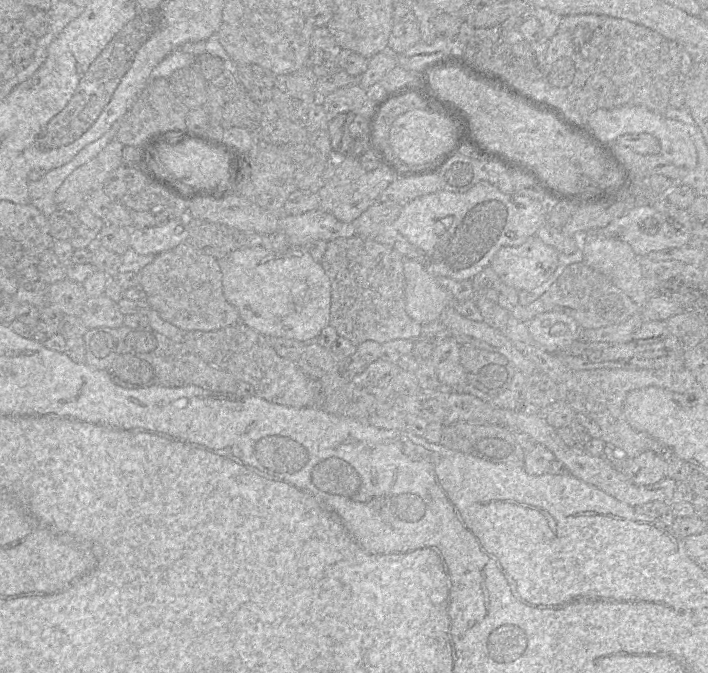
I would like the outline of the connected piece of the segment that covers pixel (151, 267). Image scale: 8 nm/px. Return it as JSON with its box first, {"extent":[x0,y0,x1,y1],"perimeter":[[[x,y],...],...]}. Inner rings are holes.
{"extent":[139,243,240,333],"perimeter":[[[182,243],[155,256],[153,261],[139,272],[139,284],[145,291],[145,300],[150,305],[151,310],[155,310],[164,321],[176,326],[185,333],[191,331],[217,331],[240,322],[237,309],[224,297],[219,261],[195,249],[188,243]]]}

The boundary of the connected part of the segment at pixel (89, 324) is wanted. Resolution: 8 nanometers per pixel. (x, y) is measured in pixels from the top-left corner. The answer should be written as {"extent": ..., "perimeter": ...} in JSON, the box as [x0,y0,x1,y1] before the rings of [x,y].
{"extent":[79,295,124,330],"perimeter":[[[104,295],[89,297],[79,318],[87,330],[100,327],[118,328],[124,322],[124,315],[118,304]]]}

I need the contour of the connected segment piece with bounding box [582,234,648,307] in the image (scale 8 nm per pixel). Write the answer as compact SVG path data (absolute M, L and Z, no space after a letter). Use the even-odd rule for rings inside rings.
M584 234L582 262L605 275L641 307L648 295L639 258L626 242Z

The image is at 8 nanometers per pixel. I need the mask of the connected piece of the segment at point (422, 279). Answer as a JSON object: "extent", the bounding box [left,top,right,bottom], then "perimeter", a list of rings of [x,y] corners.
{"extent":[403,258,454,324],"perimeter":[[[404,258],[403,271],[405,310],[409,317],[420,324],[440,321],[443,311],[454,304],[452,294],[415,260]]]}

